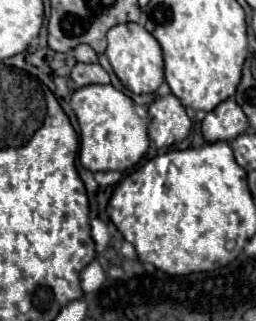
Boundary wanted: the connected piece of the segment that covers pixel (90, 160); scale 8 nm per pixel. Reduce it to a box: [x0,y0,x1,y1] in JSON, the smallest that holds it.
[70,85,148,173]

